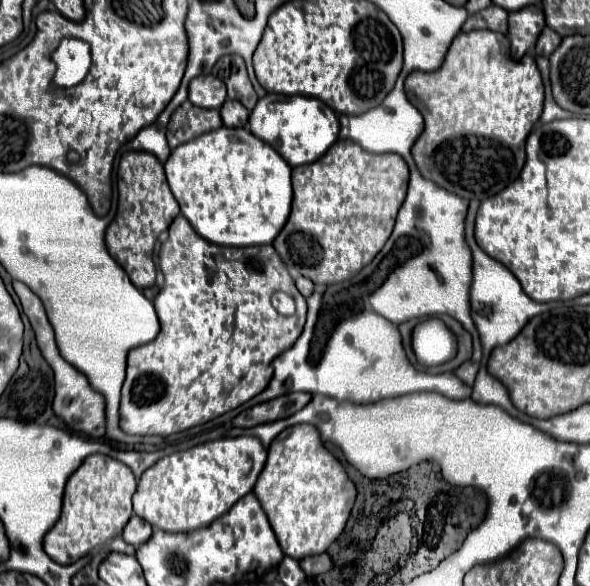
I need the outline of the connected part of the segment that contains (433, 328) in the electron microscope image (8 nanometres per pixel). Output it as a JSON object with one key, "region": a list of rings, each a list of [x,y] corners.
{"region":[[[427,319],[413,329],[411,339],[415,357],[421,365],[443,365],[455,357],[457,341],[441,319]]]}

